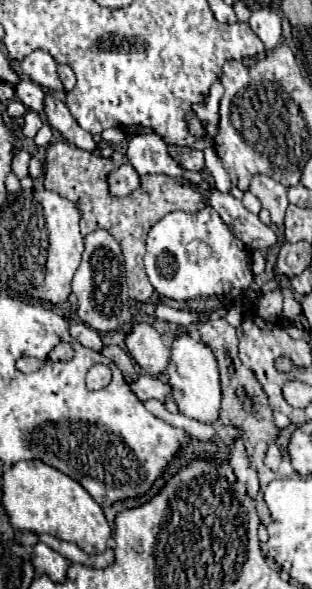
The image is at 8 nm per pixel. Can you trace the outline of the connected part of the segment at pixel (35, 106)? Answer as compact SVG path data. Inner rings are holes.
M20 77L20 81L16 83L16 97L30 109L30 111L36 111L36 113L44 113L44 99L46 99L46 93L42 91L42 87L34 81L30 81L28 77Z

